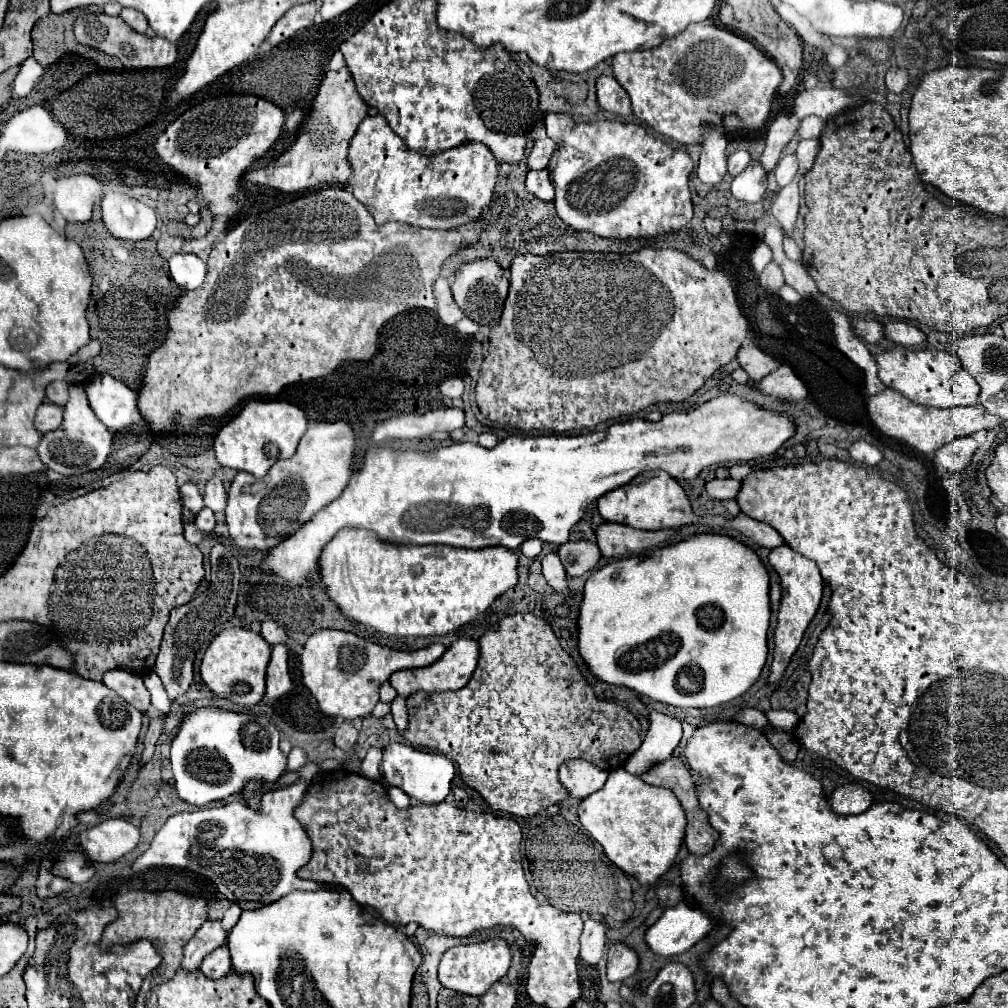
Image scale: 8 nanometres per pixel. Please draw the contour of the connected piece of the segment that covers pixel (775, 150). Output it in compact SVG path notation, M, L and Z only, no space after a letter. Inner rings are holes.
M780 114L768 128L768 136L766 136L766 148L762 152L762 166L766 170L774 170L780 156L782 156L782 150L784 146L792 140L796 128L798 128L800 120L794 116L794 114Z

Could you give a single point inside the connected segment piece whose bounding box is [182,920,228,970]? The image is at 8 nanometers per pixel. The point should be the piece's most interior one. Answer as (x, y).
(211, 935)

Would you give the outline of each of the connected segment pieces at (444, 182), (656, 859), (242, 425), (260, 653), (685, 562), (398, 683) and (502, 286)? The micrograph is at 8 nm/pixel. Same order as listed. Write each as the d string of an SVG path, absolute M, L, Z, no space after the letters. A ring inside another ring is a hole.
M380 114L366 116L360 122L350 142L348 160L352 166L352 192L368 208L376 224L400 222L430 230L450 230L476 220L492 202L500 168L496 156L480 142L462 144L436 156L412 152Z
M624 768L612 770L608 774L606 784L598 792L586 796L580 802L578 818L580 818L582 826L602 844L606 856L620 870L634 876L640 884L654 884L656 878L662 876L672 866L672 862L674 862L674 858L680 850L680 844L682 844L682 838L684 838L684 828L686 828L684 810L682 810L680 802L676 800L676 796L670 790L650 786L650 784L642 782L638 776L628 774Z
M250 400L236 418L232 418L216 436L214 450L220 466L244 470L256 478L266 476L270 466L282 458L290 458L306 432L306 414L284 400Z
M228 628L222 630L206 648L200 674L214 694L240 706L256 706L266 690L264 676L268 660L270 660L270 646L260 634L244 628Z
M706 532L706 534L692 534L678 544L666 544L662 548L656 548L648 558L640 556L630 556L622 558L616 562L610 562L596 572L590 574L586 586L584 586L584 598L580 604L580 620L578 620L578 648L592 670L600 680L616 686L626 686L636 690L638 694L650 696L656 702L664 702L670 706L680 706L680 708L712 708L720 706L724 702L730 702L744 694L760 676L766 656L768 656L768 628L770 628L770 574L766 566L760 562L758 554L748 548L746 544L738 542L736 538L728 534L716 534L716 532Z
M460 638L434 664L418 668L418 670L400 670L400 672L390 676L390 684L396 688L396 692L400 696L410 696L410 694L414 694L418 690L424 690L424 692L460 690L460 688L464 688L468 684L476 664L478 664L478 658L480 658L480 644L478 644L478 640L474 640L474 638Z
M478 258L466 264L460 264L460 268L454 272L454 282L450 284L454 302L460 306L460 310L474 322L484 326L494 326L500 320L504 300L508 294L508 278L506 272L500 268L498 262L492 258Z

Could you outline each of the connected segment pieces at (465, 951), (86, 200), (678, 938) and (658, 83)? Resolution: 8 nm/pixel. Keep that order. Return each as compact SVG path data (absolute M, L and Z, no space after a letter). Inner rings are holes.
M490 938L476 944L454 946L442 956L438 978L444 988L470 996L482 996L494 982L498 982L508 972L510 960L512 960L512 950L504 938Z
M88 174L60 178L54 190L54 206L68 222L88 222L94 204L102 198L100 182Z
M680 902L678 906L664 910L658 922L646 932L644 940L654 954L672 958L692 948L712 928L714 922L708 914Z
M712 22L690 24L684 32L666 38L656 48L616 54L612 58L612 70L618 84L630 96L634 116L652 126L656 132L674 138L682 144L698 144L700 126L704 122L714 124L722 132L758 130L766 122L770 114L772 96L782 82L782 72L776 62L772 62L746 38L736 36L726 28L714 26Z

